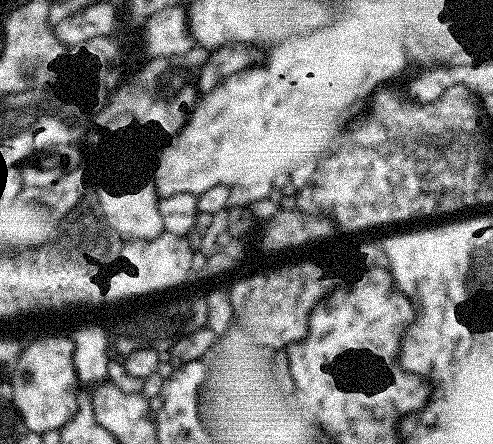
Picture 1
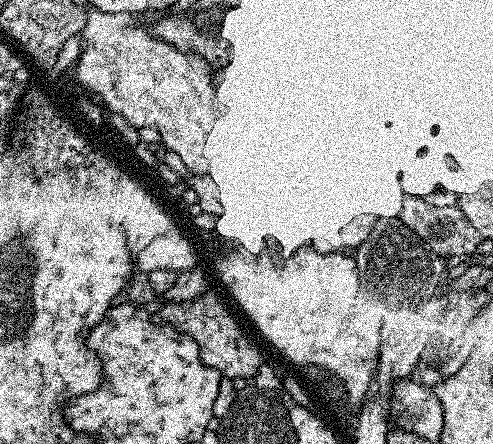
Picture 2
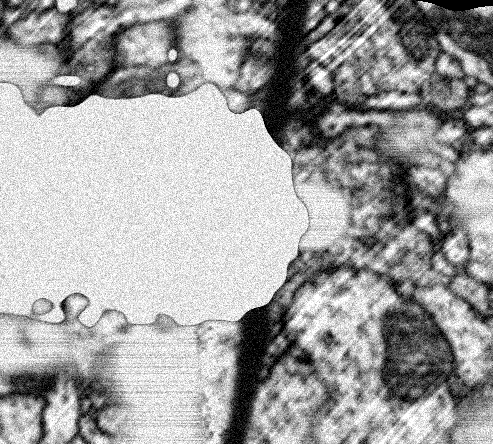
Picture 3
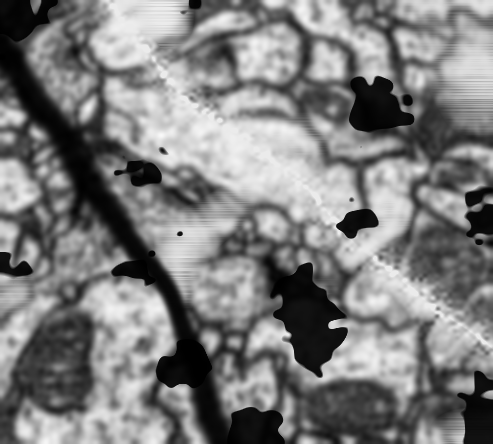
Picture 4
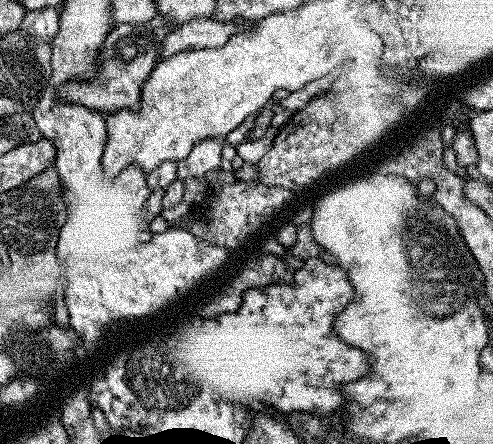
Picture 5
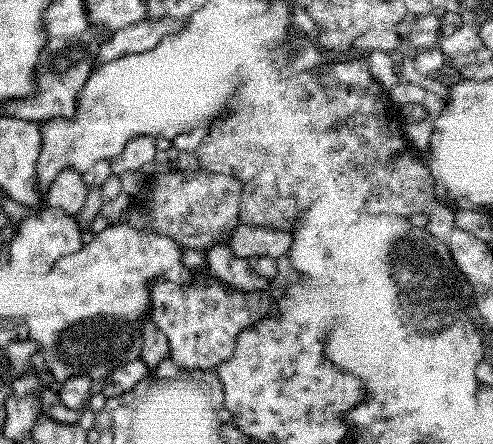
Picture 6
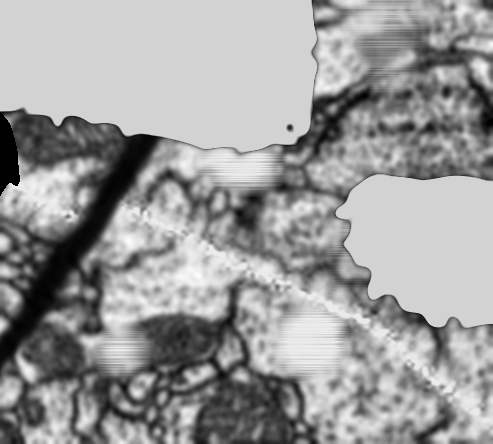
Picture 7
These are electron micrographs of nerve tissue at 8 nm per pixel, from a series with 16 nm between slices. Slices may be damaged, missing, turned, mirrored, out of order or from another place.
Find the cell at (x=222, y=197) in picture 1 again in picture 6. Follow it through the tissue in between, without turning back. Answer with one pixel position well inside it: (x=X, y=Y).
(x=99, y=173)

